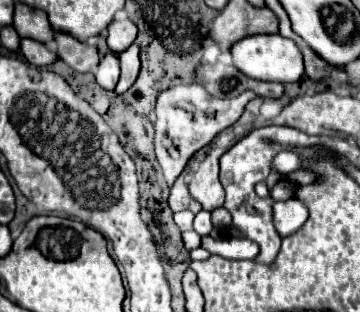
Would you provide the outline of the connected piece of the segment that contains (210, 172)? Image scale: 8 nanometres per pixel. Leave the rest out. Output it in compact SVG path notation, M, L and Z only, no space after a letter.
M214 146L208 152L206 160L196 170L192 182L188 184L192 198L198 200L202 204L202 208L206 208L206 210L214 210L224 204L224 188L218 180L218 158L224 152L226 152L226 148Z

